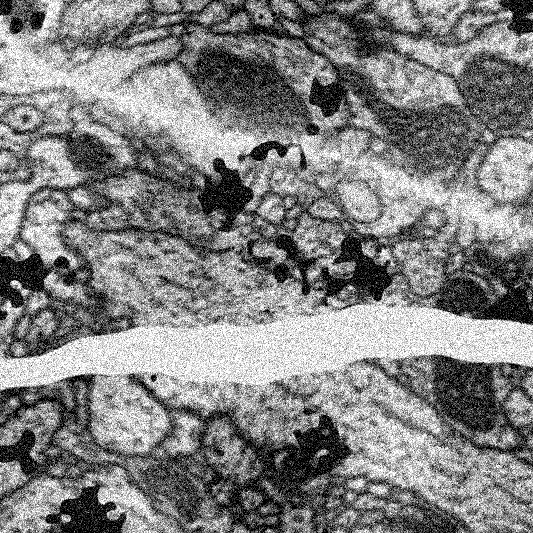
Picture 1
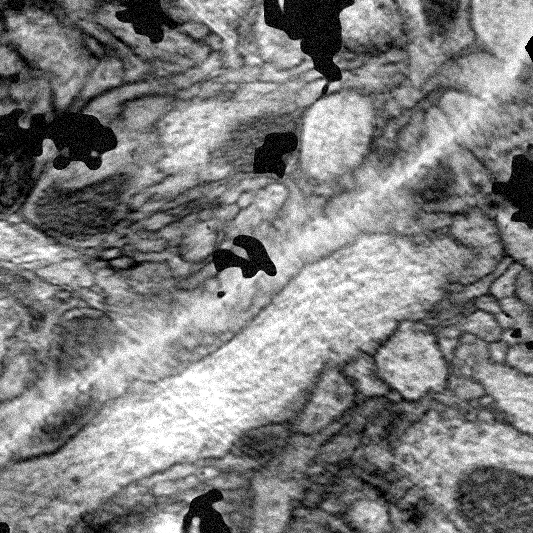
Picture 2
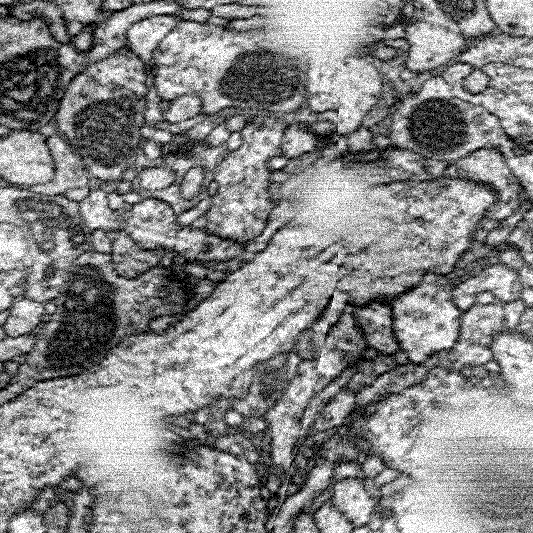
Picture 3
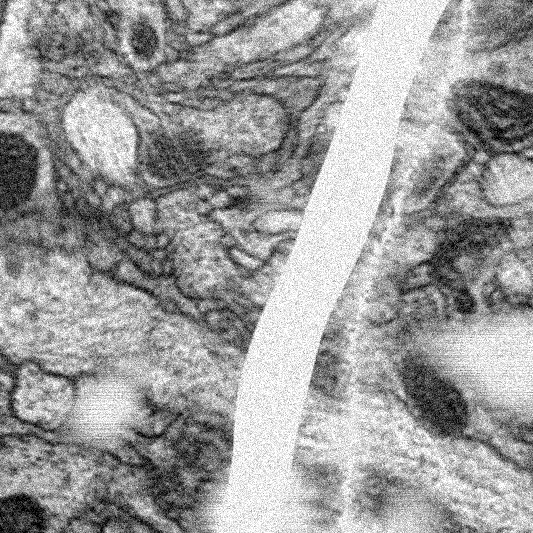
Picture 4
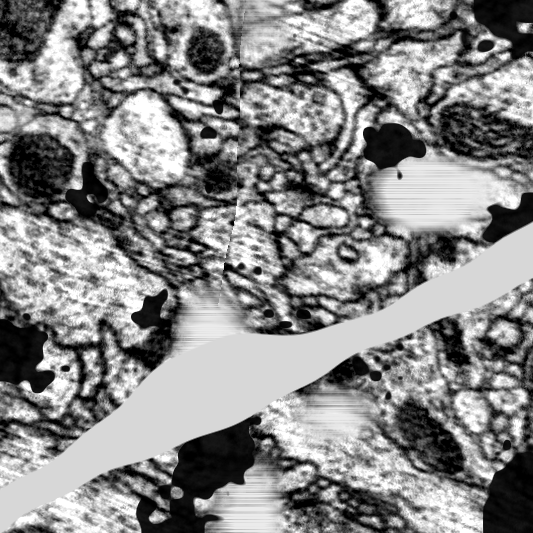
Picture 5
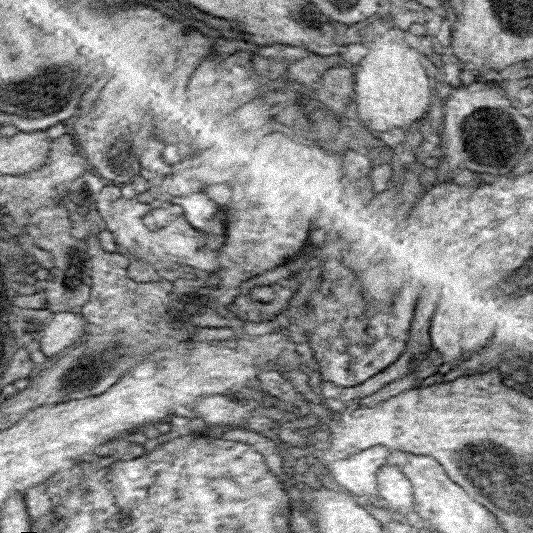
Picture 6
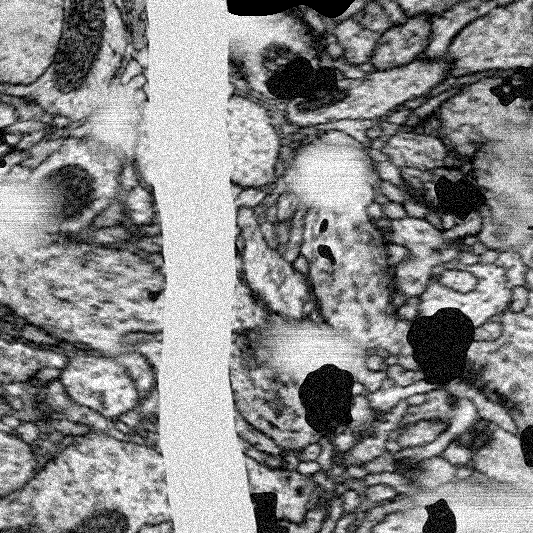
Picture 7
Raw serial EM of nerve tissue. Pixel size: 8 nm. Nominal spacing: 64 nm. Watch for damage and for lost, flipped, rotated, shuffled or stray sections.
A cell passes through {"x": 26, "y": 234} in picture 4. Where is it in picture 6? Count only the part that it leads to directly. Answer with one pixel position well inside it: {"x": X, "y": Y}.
{"x": 461, "y": 176}

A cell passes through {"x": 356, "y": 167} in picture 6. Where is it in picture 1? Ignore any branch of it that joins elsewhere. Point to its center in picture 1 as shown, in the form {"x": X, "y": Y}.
{"x": 270, "y": 207}

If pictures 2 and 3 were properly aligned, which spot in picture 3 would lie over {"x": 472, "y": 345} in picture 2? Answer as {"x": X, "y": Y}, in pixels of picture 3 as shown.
{"x": 488, "y": 305}

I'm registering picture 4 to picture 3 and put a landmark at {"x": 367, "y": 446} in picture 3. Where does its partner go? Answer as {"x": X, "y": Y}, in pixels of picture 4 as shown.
{"x": 99, "y": 485}

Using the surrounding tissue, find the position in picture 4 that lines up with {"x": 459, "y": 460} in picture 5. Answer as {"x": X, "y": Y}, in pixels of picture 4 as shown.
{"x": 466, "y": 416}

